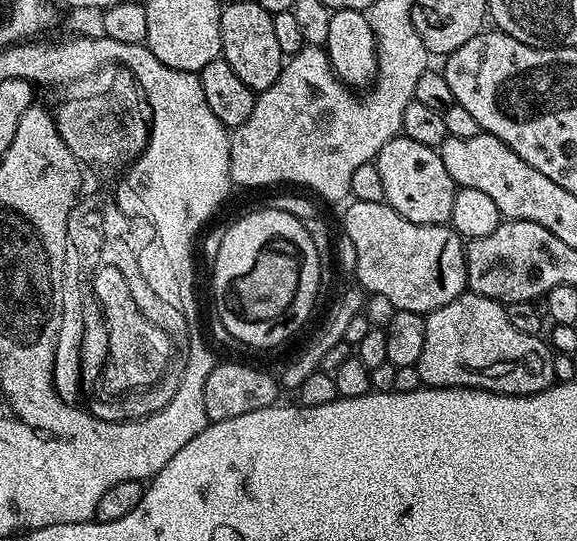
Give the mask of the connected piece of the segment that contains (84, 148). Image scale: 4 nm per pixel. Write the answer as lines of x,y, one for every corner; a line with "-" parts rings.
128,60
117,64
117,69
124,75
118,77
117,85
101,93
90,94
91,123
55,123
61,133
61,139
79,160
80,164
100,171
100,176
120,173
130,167
147,148
147,139
151,135
151,106
147,95
134,80
137,72
133,71

